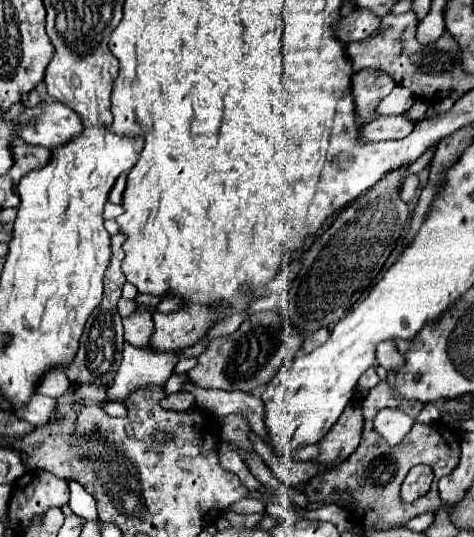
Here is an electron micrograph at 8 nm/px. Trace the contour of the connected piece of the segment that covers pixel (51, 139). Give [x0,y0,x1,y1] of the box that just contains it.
[16,101,82,149]

